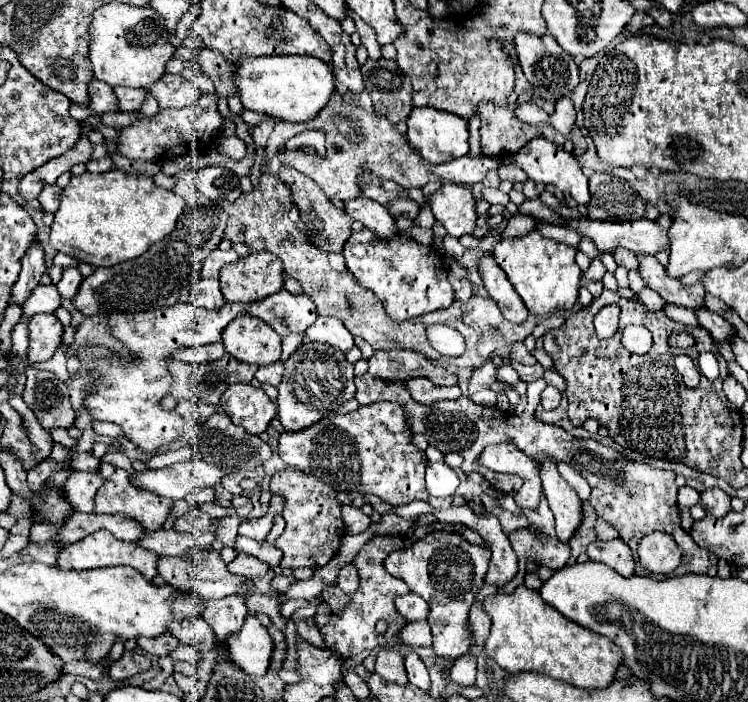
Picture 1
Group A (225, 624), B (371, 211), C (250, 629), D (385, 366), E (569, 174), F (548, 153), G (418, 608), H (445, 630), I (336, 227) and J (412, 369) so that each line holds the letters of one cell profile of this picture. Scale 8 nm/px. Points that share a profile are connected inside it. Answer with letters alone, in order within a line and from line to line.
A
B
C
D J
E F
G
H
I

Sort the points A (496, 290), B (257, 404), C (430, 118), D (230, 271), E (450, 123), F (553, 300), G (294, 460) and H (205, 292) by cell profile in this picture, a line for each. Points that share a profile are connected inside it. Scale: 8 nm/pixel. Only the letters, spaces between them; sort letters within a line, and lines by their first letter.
A
B
C E
D
F
G
H

